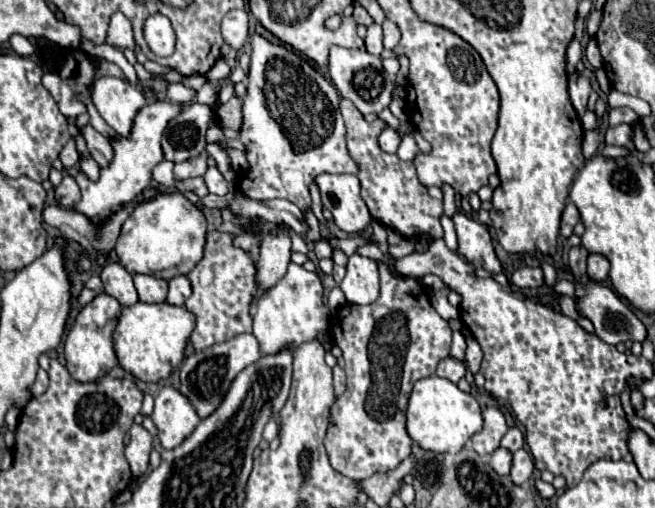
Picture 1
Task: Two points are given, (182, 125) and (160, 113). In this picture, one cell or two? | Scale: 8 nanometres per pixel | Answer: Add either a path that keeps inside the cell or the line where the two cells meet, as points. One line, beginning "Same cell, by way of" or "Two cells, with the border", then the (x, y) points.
Two cells, with the border (165, 159), (164, 152), (161, 146), (164, 131), (166, 130), (168, 123), (172, 119), (174, 119), (174, 117), (177, 117), (186, 107)

